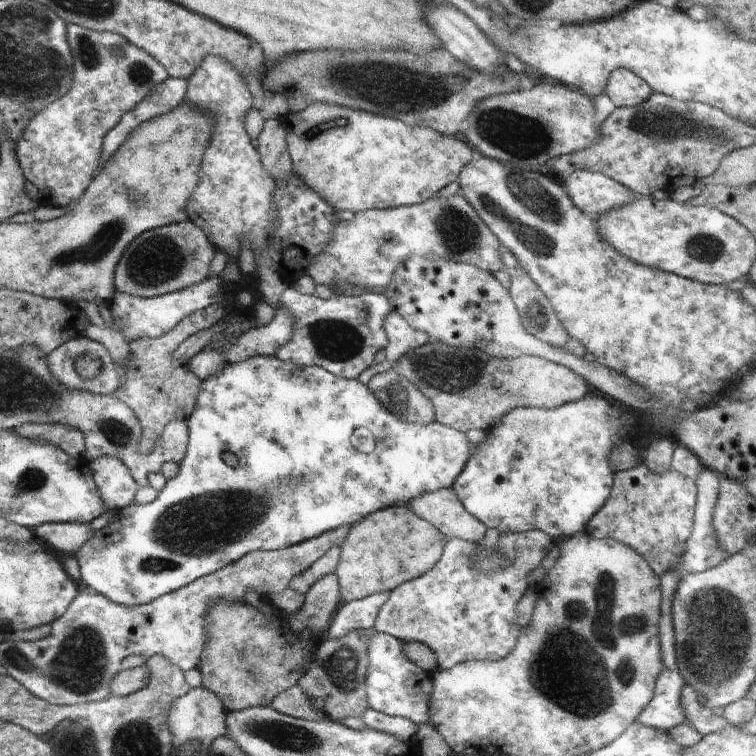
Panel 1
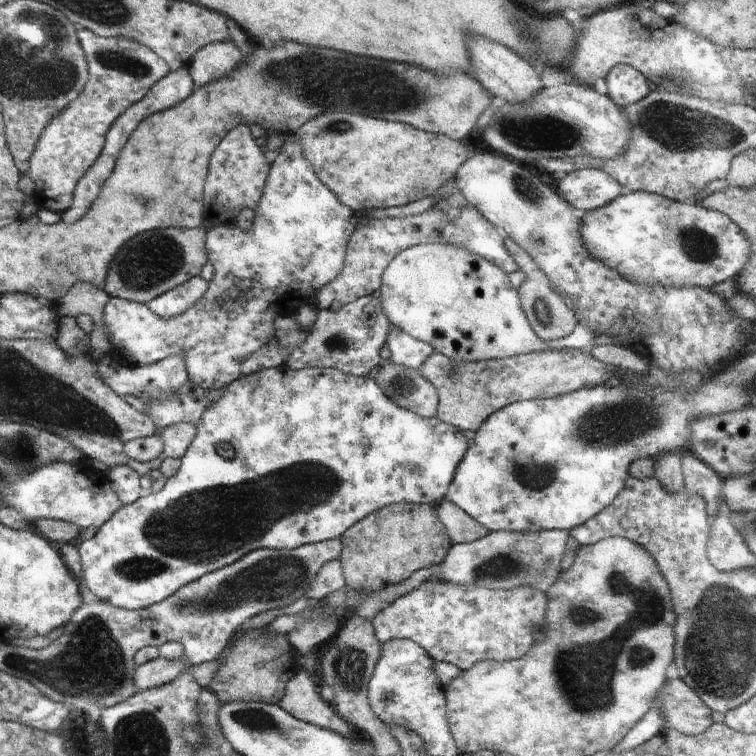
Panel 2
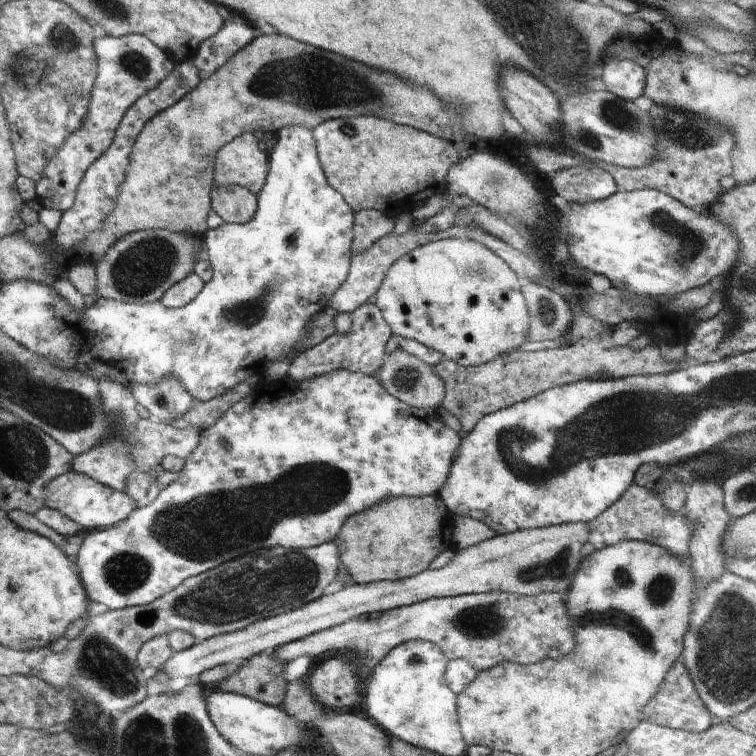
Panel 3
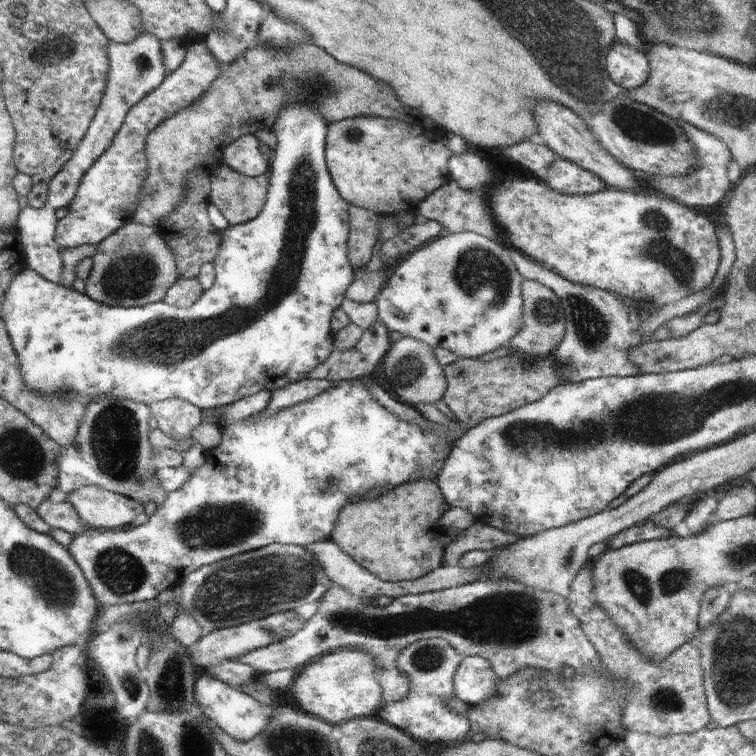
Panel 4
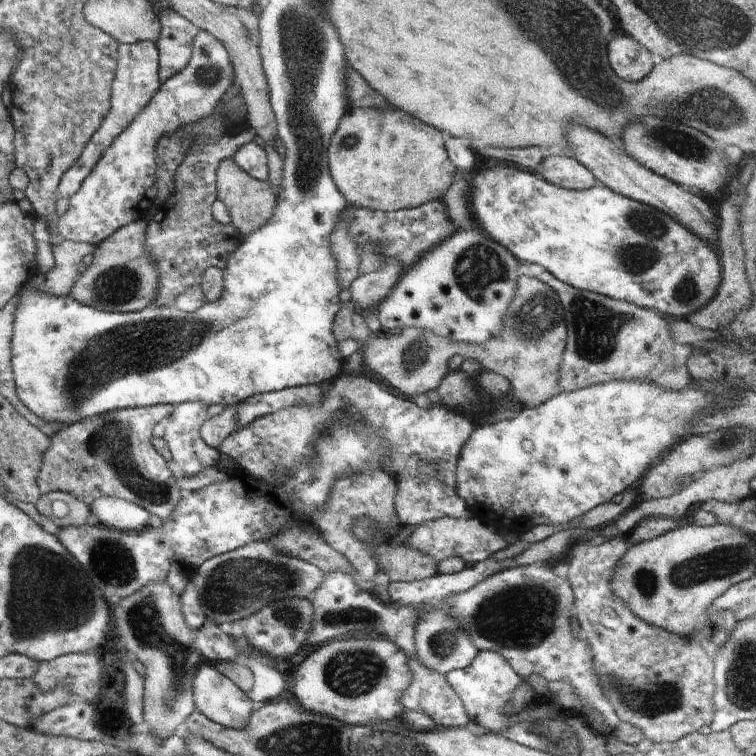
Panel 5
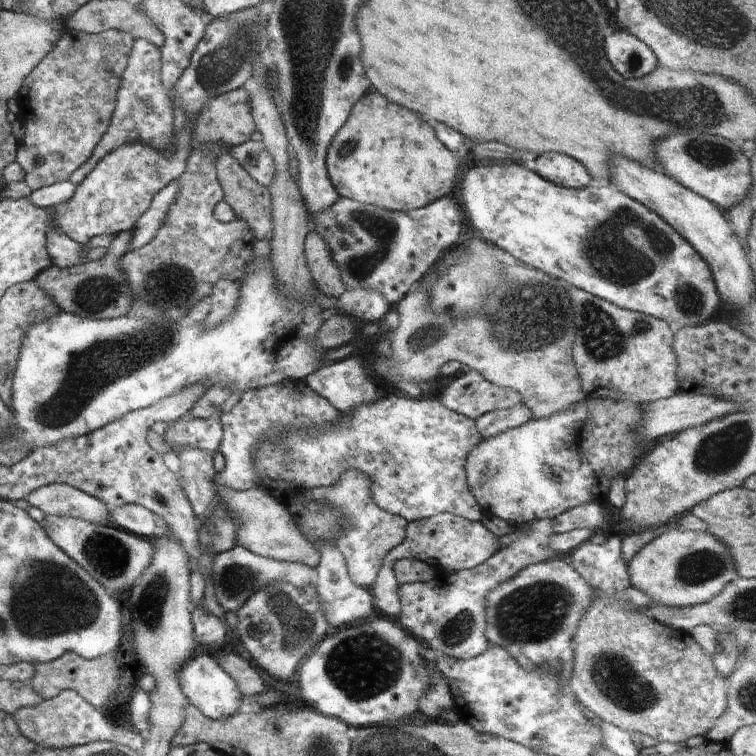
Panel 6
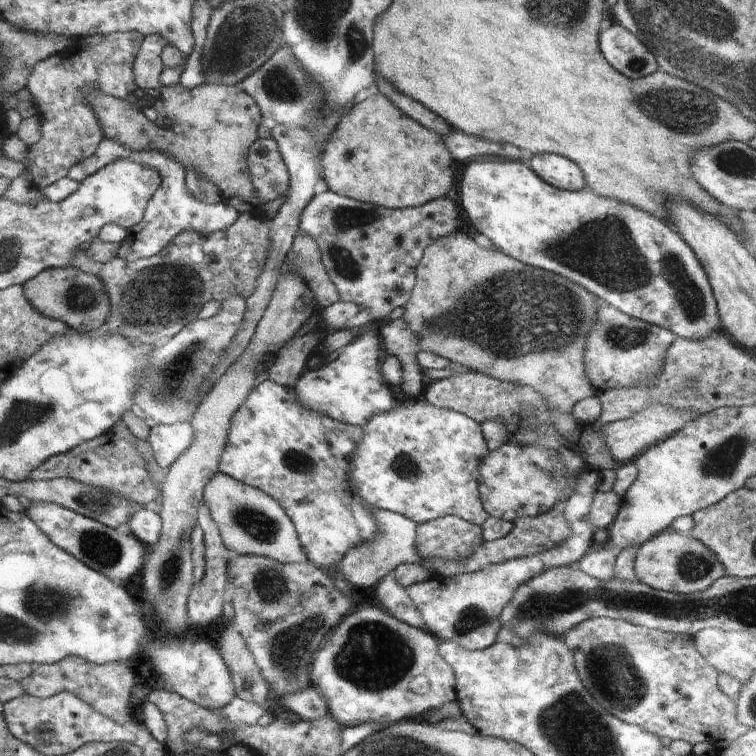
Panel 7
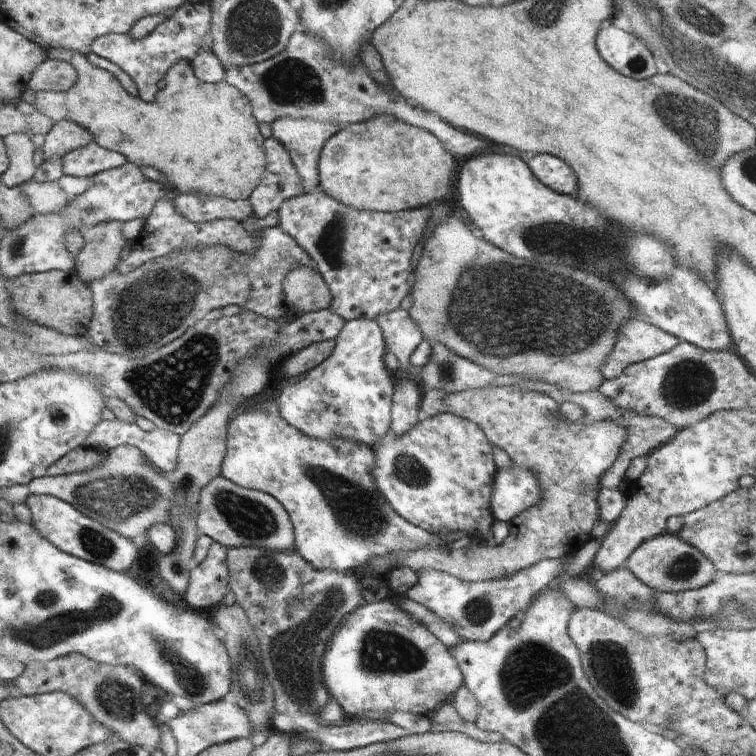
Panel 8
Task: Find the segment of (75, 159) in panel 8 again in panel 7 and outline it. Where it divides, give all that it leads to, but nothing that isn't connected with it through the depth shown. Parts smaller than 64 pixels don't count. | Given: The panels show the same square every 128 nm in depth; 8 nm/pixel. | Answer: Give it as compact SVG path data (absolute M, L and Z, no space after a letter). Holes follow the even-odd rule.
M110 138L102 139L102 142L100 142L96 149L96 156L88 156L88 159L74 164L68 171L67 177L78 183L82 182L84 178L94 175L95 172L98 172L104 166L108 166L108 164L115 163L116 160L131 160L132 162L136 162L136 164L155 168L160 173L160 176L162 176L160 188L155 192L154 198L147 204L146 214L143 216L143 219L134 227L129 228L128 236L124 238L124 242L119 243L117 257L120 260L132 262L137 261L139 258L156 256L180 232L194 230L194 232L199 232L202 236L206 236L210 232L224 230L224 228L232 226L240 215L235 208L232 208L232 206L223 201L214 204L202 204L202 202L198 202L186 188L185 168L178 160L174 160L172 156L168 156L166 152L164 154L160 154L158 150L140 150L140 152L136 152L135 150L126 148L120 142L116 142L116 140L110 140Z

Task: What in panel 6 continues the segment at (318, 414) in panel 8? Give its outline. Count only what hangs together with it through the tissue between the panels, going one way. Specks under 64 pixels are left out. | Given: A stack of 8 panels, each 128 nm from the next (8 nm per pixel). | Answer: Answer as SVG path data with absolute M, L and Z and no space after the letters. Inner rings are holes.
M348 356L348 358L340 361L332 361L322 364L314 374L306 376L304 382L308 384L308 388L312 388L312 392L320 394L324 400L336 408L344 416L352 414L356 408L364 406L365 404L374 404L376 400L382 398L382 389L376 384L369 364L360 358L360 356Z

